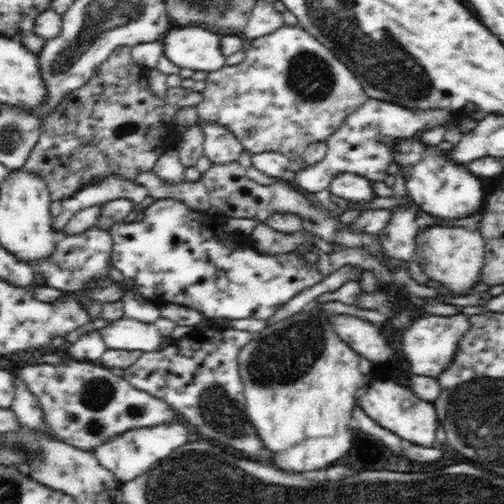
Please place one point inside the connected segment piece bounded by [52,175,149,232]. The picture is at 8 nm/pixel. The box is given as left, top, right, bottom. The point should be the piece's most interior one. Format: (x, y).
(113, 187)

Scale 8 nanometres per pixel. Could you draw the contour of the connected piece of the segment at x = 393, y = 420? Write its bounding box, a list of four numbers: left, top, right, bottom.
[358,380,436,448]

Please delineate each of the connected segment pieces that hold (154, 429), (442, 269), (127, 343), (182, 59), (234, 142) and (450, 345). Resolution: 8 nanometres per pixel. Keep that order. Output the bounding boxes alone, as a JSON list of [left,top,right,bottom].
[[92,423,188,482],[415,226,485,296],[100,317,164,352],[160,25,226,73],[198,122,243,164],[402,313,471,377]]

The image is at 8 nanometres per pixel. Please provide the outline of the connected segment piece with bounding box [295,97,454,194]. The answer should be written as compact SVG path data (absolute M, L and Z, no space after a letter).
M369 97L327 138L326 156L298 171L295 182L302 192L308 194L328 189L333 176L343 172L362 175L370 181L382 182L389 175L386 169L392 164L392 144L396 144L396 140L438 127L446 123L452 113L454 111L450 110L412 111L385 100L378 100L376 97Z

